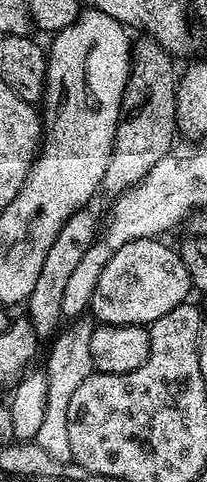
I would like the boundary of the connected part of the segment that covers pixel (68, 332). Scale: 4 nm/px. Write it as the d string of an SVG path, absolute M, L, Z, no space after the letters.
M75 317L67 325L70 326L67 329L65 326L49 342L50 354L47 355L44 366L48 379L48 407L44 410L44 419L36 438L37 445L48 451L48 455L52 455L52 459L57 461L70 461L72 458L72 447L68 447L68 403L72 403L72 394L76 392L76 387L80 387L80 383L84 383L84 379L95 372L90 351L90 340L96 328L94 317Z

